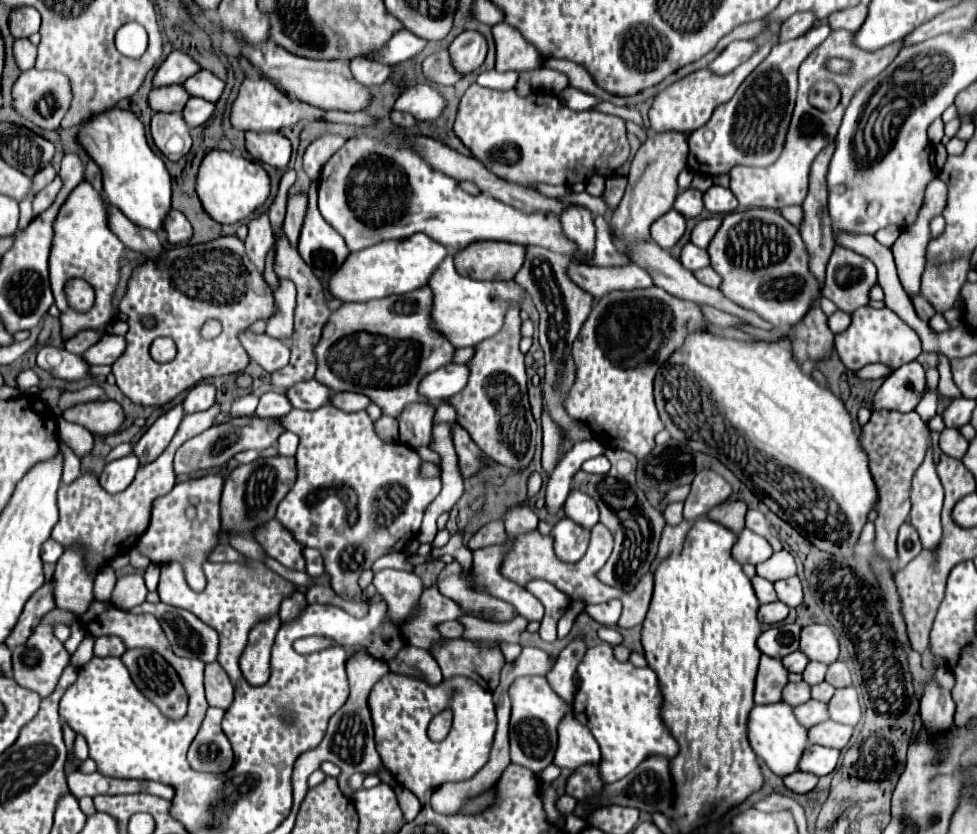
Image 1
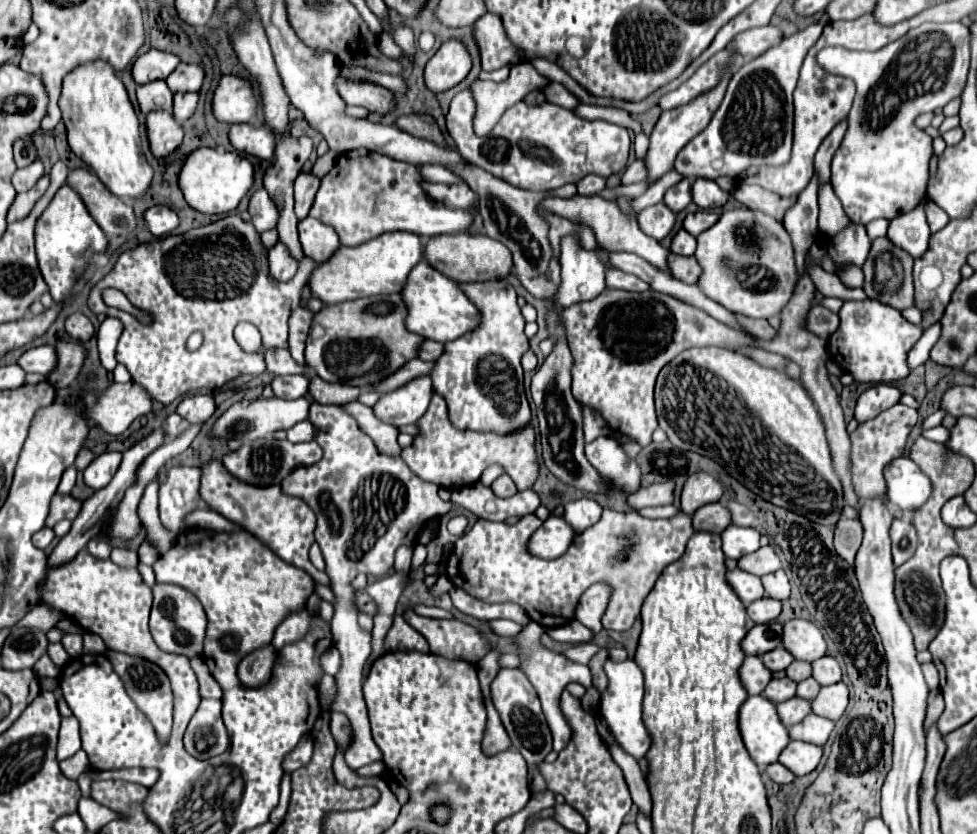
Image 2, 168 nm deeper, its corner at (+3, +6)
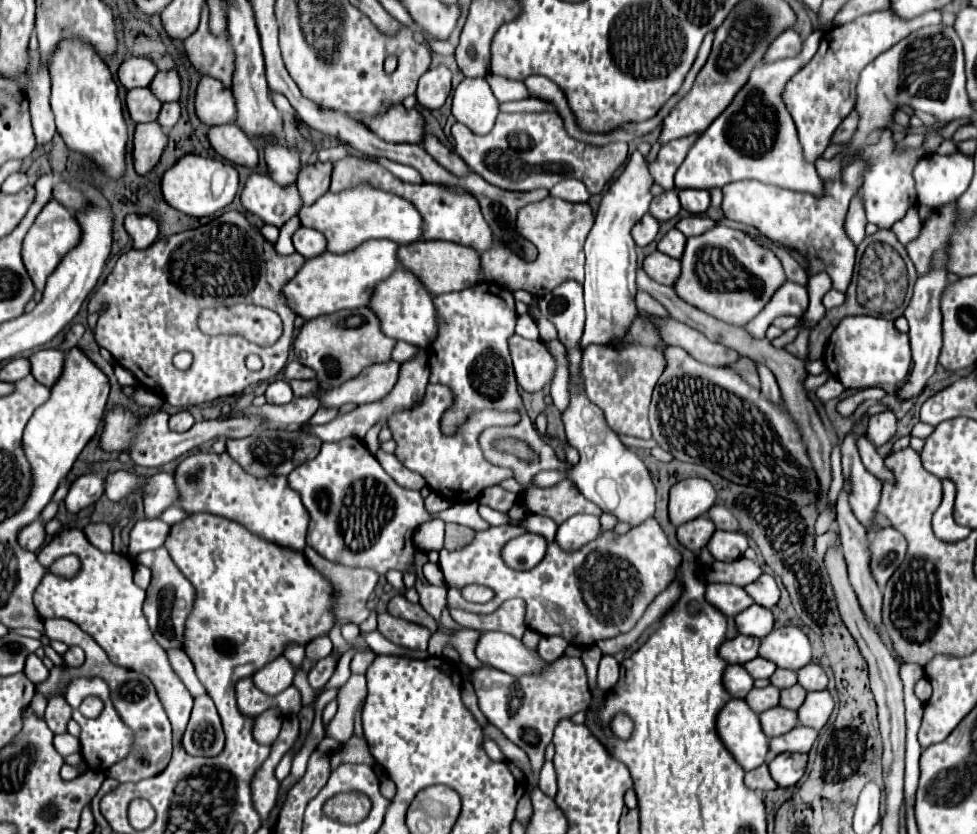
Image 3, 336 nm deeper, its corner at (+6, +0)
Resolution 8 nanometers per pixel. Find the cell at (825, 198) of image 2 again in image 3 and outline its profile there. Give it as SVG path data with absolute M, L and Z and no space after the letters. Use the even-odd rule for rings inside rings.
M815 30L803 40L801 52L793 58L783 58L771 64L757 64L747 84L735 94L733 102L717 120L697 138L675 174L675 188L723 188L737 180L759 180L795 192L807 192L817 198L825 194L825 184L817 176L813 164L803 160L801 144L791 114L785 108L783 92L787 82L809 64L819 48L821 32Z

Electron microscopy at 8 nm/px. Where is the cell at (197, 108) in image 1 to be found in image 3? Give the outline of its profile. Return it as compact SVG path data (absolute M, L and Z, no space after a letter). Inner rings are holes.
M167 102L167 104L163 104L157 122L161 124L161 128L165 132L169 132L179 122L179 118L181 118L181 106L179 106L179 102Z

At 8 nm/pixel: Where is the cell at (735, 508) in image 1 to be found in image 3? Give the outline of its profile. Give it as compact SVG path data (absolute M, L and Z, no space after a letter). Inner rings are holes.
M699 516L699 518L679 526L677 528L677 538L685 548L689 548L693 552L699 552L701 548L707 546L713 532L715 532L715 524L707 516Z

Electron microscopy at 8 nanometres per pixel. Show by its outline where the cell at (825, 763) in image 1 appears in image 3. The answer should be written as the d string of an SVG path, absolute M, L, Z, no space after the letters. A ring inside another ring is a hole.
M783 752L769 762L773 780L783 788L795 786L805 774L805 768L807 768L807 754L799 752Z

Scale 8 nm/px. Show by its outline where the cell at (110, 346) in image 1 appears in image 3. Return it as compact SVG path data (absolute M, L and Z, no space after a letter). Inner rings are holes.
M39 350L33 356L29 356L31 362L31 374L37 382L41 382L47 388L53 388L53 384L59 380L65 364L65 352L61 350Z

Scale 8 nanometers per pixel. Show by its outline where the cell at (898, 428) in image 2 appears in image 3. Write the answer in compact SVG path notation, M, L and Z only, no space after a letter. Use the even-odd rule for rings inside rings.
M881 412L869 418L869 428L865 438L875 446L883 446L887 444L897 432L897 416L893 412Z

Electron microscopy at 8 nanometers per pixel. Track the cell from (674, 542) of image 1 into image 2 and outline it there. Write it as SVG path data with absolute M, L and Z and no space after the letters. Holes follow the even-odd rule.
M604 510L594 526L574 536L566 554L554 560L540 560L530 556L524 546L542 523L534 514L524 516L514 526L478 520L470 532L454 542L454 550L446 560L446 576L456 588L484 602L520 604L528 616L544 628L574 620L574 610L584 590L596 582L604 582L612 588L612 594L602 616L602 626L606 630L624 632L630 630L640 616L642 602L654 588L662 570L684 554L686 542L694 534L692 518L684 512L666 520L650 520L634 510Z

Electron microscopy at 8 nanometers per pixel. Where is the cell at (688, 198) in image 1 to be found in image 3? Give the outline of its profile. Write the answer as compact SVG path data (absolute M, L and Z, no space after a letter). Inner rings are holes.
M673 188L673 190L665 190L653 198L649 214L655 216L659 222L665 222L665 220L675 218L679 214L679 210L681 210L679 196L677 196L677 190Z

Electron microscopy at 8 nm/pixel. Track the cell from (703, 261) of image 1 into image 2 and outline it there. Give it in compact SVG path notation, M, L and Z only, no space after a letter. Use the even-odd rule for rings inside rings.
M678 230L676 236L672 238L670 250L680 256L692 256L696 250L696 238L692 234L688 234L686 230Z

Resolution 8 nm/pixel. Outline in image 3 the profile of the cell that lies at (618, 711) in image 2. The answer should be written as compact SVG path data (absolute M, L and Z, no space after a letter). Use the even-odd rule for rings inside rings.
M623 712L615 714L611 720L611 730L619 740L629 740L633 734L633 722L631 718L627 718Z

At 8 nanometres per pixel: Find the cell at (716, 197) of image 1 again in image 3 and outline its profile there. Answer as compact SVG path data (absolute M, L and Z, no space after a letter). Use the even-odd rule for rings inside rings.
M679 190L681 206L691 214L705 214L711 206L711 194L709 190Z

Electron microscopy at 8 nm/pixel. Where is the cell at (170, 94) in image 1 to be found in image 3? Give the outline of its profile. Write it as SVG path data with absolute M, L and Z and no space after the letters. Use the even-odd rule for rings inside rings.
M133 88L127 92L127 108L133 122L153 122L161 112L161 100L149 88Z

